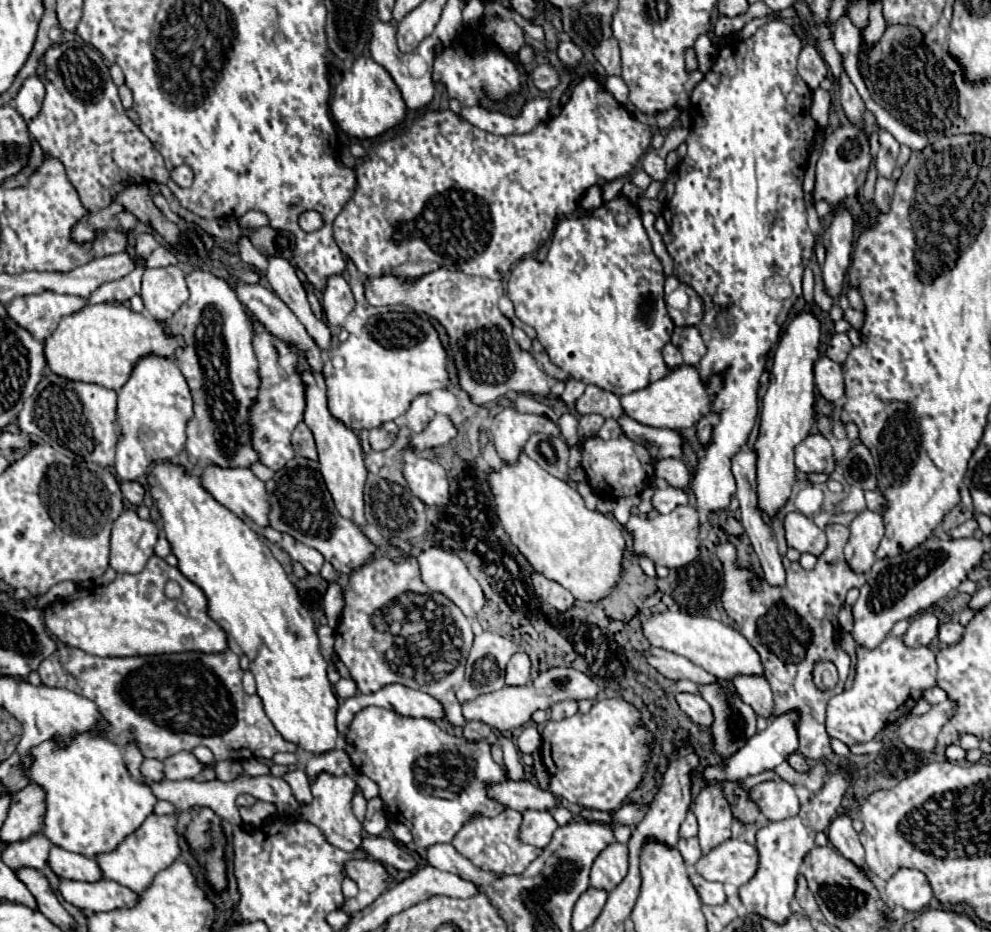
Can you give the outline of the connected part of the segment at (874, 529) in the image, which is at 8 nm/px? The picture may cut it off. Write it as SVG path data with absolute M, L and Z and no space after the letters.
M863 511L849 525L851 537L845 547L845 559L853 571L867 573L875 563L875 551L883 537L883 517L875 511Z

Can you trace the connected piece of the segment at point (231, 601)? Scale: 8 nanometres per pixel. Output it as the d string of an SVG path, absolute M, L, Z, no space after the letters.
M167 461L153 463L149 471L149 487L163 517L163 531L173 547L173 555L179 559L179 571L205 591L209 601L209 615L237 641L241 651L249 657L249 671L255 675L257 695L261 697L273 727L283 735L285 741L295 743L307 753L321 755L333 751L339 737L335 721L339 703L333 685L327 679L329 665L321 655L315 623L309 611L299 601L297 589L289 581L279 561L261 541L261 535L249 529L227 507L217 503L207 491L203 491L199 477L185 473L179 465L171 465Z

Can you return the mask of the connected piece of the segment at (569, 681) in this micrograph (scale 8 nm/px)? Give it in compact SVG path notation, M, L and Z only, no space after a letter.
M557 667L557 669L549 669L545 673L539 673L537 681L531 685L523 685L523 687L503 687L499 691L493 693L485 693L479 695L477 699L465 701L463 703L463 717L467 721L483 721L489 727L495 727L499 731L507 731L507 729L515 729L525 725L531 719L531 713L537 709L549 709L553 703L563 701L563 699L595 699L599 693L599 687L581 671L573 669L573 667Z

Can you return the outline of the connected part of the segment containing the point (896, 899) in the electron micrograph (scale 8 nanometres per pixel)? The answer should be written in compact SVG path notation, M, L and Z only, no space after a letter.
M899 869L885 885L885 897L893 903L903 907L905 911L919 913L923 911L933 893L929 887L927 877L917 869Z

